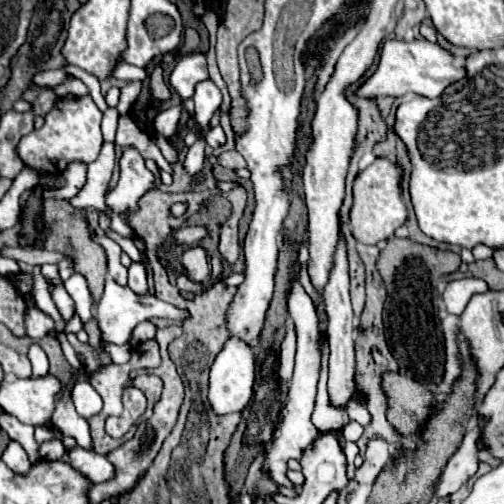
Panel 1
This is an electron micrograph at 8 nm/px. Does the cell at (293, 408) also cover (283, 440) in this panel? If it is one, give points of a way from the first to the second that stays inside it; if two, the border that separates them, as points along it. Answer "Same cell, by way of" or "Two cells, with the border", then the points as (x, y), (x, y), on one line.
Same cell, by way of (294, 424)

